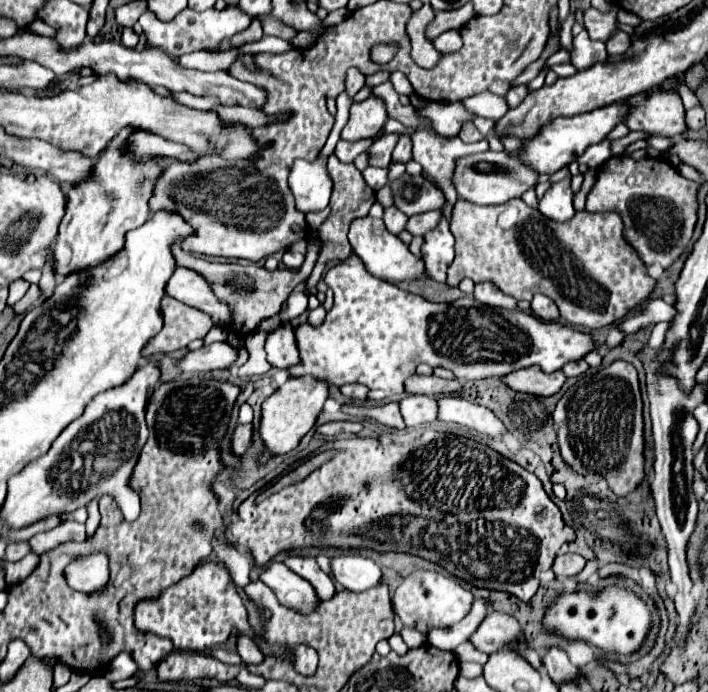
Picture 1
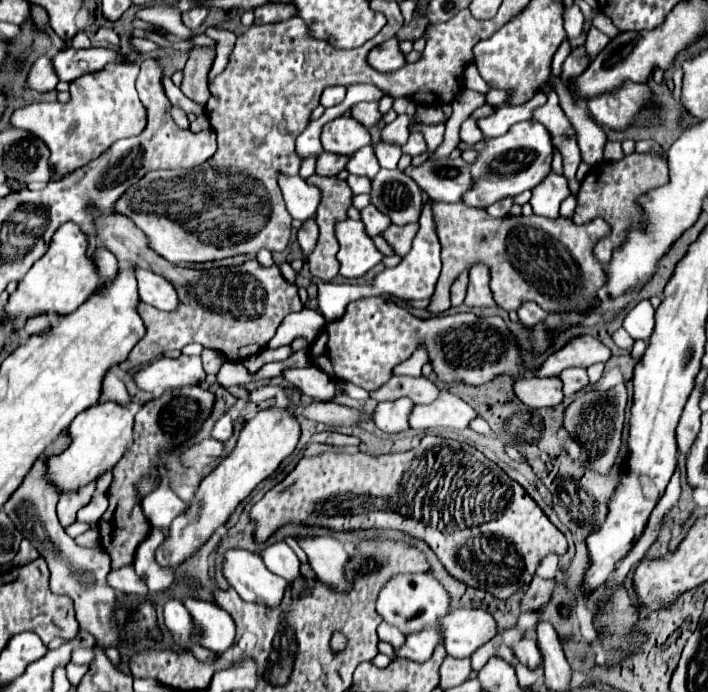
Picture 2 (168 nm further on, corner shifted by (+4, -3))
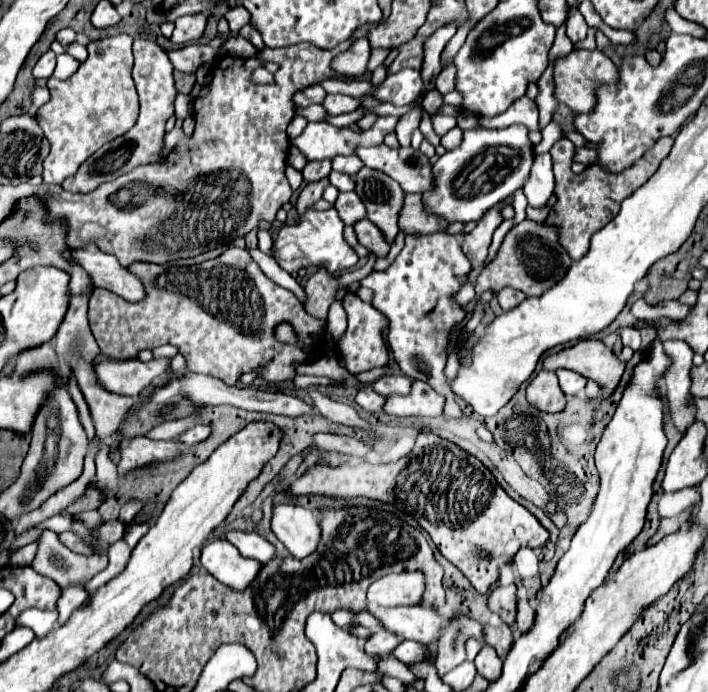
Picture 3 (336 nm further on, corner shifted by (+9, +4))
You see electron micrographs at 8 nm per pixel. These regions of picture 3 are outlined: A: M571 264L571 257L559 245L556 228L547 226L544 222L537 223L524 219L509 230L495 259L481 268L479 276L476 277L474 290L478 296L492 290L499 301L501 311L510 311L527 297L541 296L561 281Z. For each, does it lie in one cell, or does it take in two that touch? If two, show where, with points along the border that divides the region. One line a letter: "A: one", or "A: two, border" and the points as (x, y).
A: two, border (494, 294), (501, 288), (512, 286), (527, 296)

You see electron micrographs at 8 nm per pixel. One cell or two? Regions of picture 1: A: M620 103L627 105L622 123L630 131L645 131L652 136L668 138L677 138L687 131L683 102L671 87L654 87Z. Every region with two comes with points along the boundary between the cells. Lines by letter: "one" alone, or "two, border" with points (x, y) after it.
A: one

